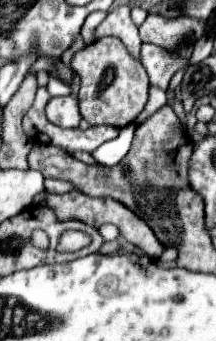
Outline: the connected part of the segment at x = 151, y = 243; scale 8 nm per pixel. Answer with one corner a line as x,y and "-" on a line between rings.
80,191
62,193
62,195
58,195
58,219
68,219
68,221
70,219
90,219
90,225
96,225
96,227
112,223
118,227
120,235
128,243
140,247
151,258
158,258
165,251
165,247
156,239
154,232
145,221
142,221
128,207
124,207
122,203
110,197
88,197
88,195
82,195

